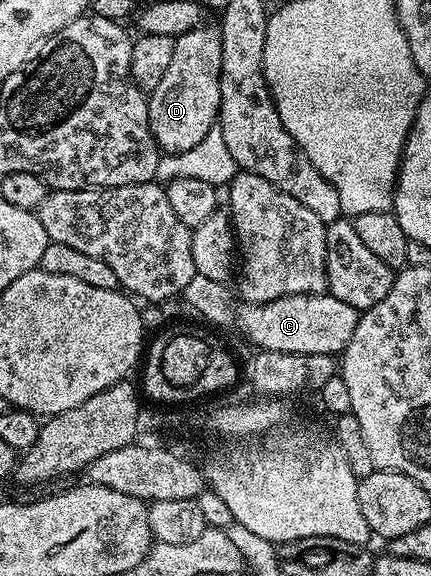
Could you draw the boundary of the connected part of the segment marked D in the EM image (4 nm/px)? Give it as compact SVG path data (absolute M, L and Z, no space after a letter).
M202 23L194 29L184 30L175 40L175 55L171 55L171 64L159 79L159 87L149 94L149 126L157 140L157 148L165 153L191 151L217 125L217 112L221 106L221 68L223 67L223 43L221 30L216 24Z

